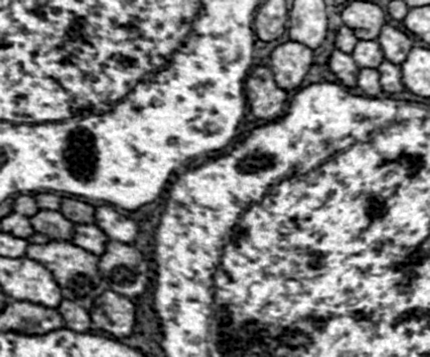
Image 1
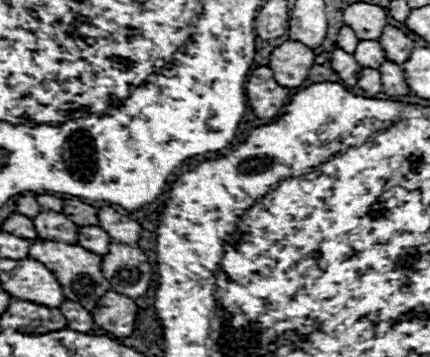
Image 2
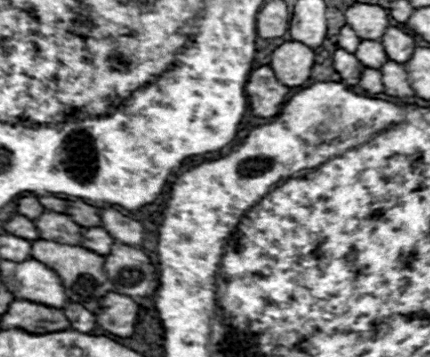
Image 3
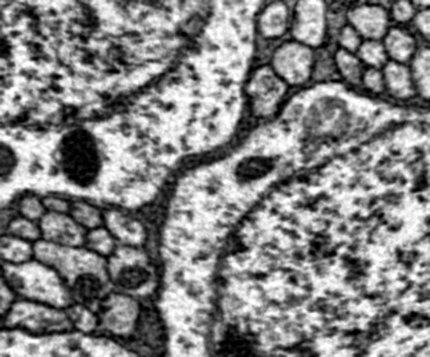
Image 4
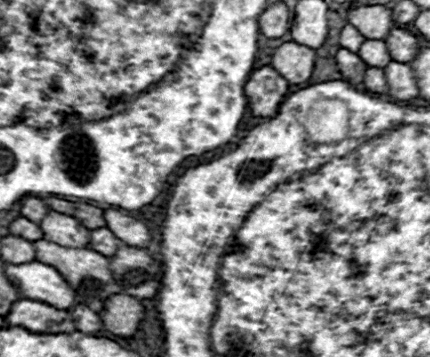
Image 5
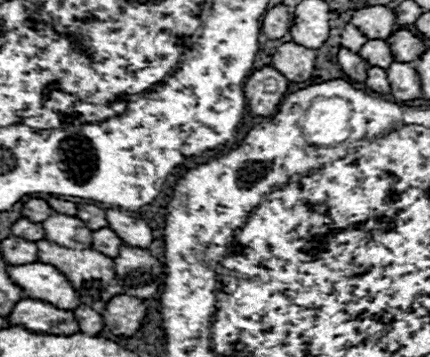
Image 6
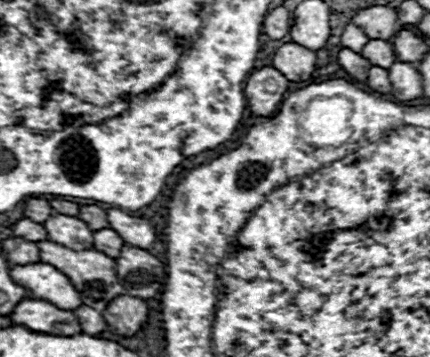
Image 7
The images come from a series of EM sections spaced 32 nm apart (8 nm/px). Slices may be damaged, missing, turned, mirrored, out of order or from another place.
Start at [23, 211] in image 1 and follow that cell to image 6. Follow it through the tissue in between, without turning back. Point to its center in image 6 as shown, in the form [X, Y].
[37, 210]

